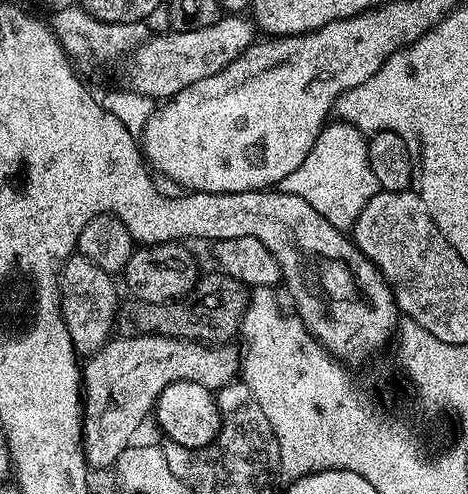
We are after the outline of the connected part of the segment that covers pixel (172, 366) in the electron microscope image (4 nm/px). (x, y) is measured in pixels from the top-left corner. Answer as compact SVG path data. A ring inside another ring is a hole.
M161 334L130 335L110 339L99 353L86 361L88 364L82 369L83 441L86 461L94 469L107 467L110 469L116 465L119 455L136 439L135 434L147 414L150 415L156 407L156 400L165 387L177 382L191 382L202 384L203 387L215 392L233 382L243 366L240 349L237 350L234 343L206 346L192 339L164 337Z

